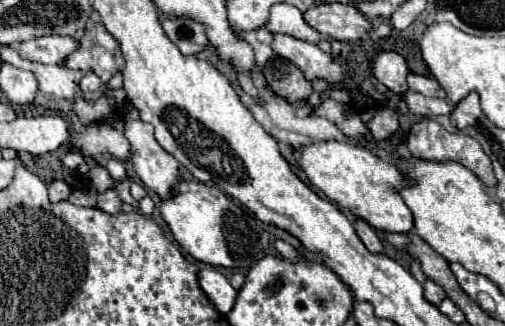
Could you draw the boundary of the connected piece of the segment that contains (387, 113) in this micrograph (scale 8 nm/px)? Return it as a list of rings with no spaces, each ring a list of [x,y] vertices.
[[[390,108],[379,109],[367,127],[376,141],[385,141],[399,128],[398,114]]]

